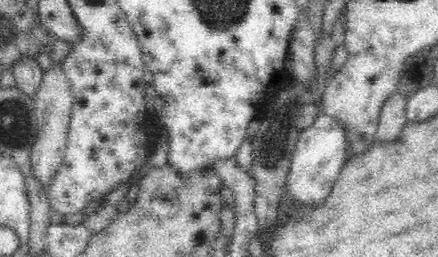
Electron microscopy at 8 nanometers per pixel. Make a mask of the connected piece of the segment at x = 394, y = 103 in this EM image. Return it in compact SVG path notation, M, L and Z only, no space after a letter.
M399 90L381 104L379 124L375 128L375 136L381 140L393 140L401 134L401 128L409 122L407 120L407 102L409 98L403 96Z

